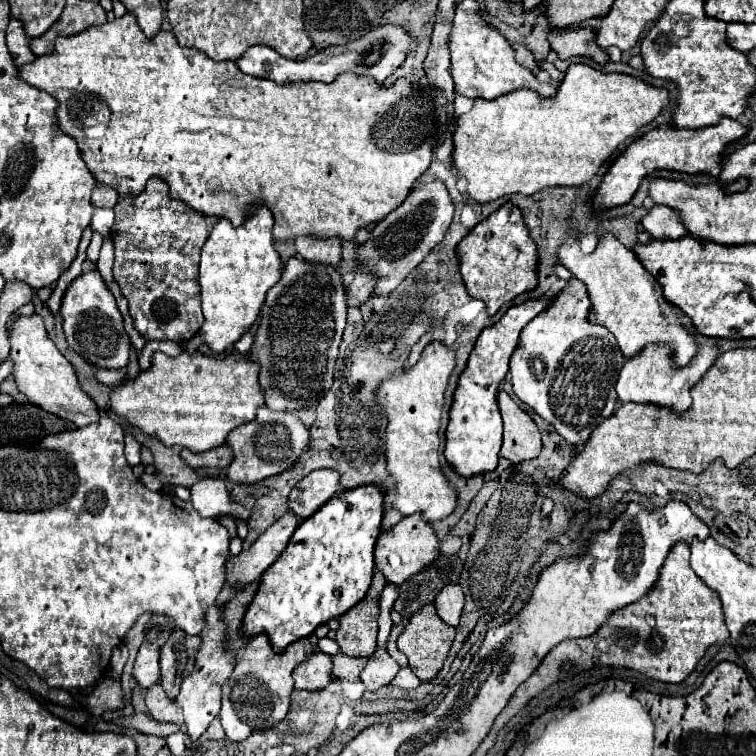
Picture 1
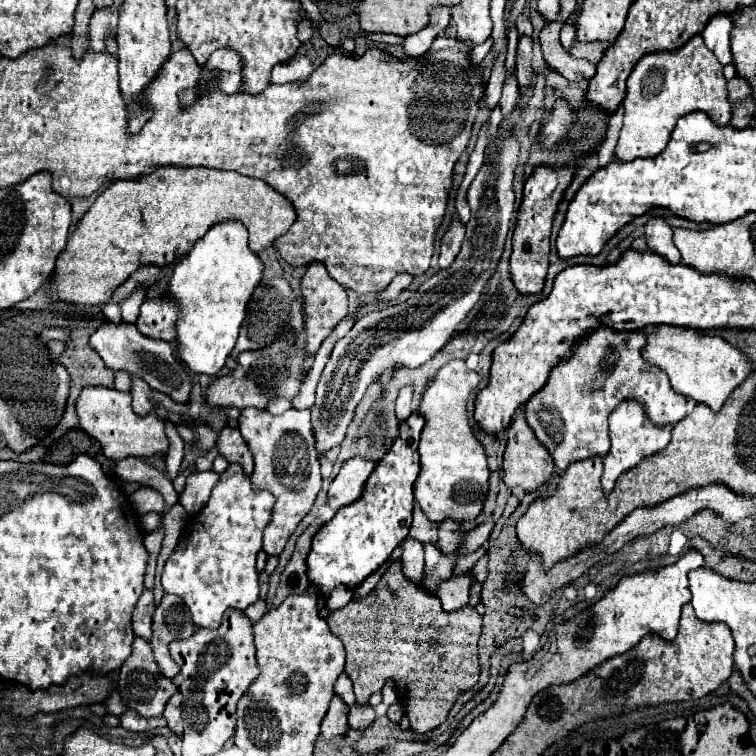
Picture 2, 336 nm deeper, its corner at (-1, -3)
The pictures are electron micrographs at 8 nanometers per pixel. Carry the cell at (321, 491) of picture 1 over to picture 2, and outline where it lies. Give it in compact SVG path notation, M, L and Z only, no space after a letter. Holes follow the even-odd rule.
M353 457L345 461L339 475L333 479L329 487L329 495L327 495L329 507L339 511L341 507L357 501L359 495L363 495L365 481L373 473L373 469L375 469L375 463L365 457Z

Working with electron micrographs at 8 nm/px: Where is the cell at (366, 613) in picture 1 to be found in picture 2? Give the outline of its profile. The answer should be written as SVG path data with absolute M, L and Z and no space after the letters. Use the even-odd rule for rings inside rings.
M393 561L391 567L383 573L377 587L365 595L351 599L343 609L331 611L327 617L331 631L343 641L347 651L345 673L353 681L357 705L367 705L369 697L383 689L385 681L391 679L397 687L399 703L403 703L405 713L411 721L415 733L427 733L441 723L445 723L447 713L451 711L457 697L473 689L479 681L479 657L477 641L481 635L481 615L473 607L463 607L461 611L443 611L441 601L435 593L415 585L401 571L401 561ZM429 639L435 639L437 645L431 647Z

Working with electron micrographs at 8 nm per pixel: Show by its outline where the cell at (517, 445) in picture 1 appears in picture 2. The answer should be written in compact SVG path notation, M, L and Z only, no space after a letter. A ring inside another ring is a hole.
M517 411L509 429L509 441L507 441L507 449L503 455L503 481L509 489L521 489L521 491L513 491L513 493L535 493L541 485L545 485L549 481L549 477L553 475L553 457L549 455L547 447L543 447L537 437L533 435L533 429L529 427L529 423L525 421L525 411Z

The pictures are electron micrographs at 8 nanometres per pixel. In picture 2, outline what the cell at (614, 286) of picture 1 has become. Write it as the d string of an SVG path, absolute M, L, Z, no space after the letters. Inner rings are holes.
M659 327L657 333L647 335L647 345L643 353L649 363L657 365L669 375L669 383L675 391L683 393L695 403L709 405L715 413L721 409L733 389L739 387L753 371L753 365L745 357L745 353L729 345L725 339L681 327Z

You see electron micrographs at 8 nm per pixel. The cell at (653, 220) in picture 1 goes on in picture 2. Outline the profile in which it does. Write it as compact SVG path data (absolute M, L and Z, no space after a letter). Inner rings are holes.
M651 217L649 223L645 225L645 239L647 247L651 251L657 251L659 255L665 255L669 263L677 265L681 261L679 249L673 245L673 231L661 217Z

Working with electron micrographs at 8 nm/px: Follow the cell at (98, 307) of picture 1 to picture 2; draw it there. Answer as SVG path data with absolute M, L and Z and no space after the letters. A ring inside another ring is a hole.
M105 323L101 329L97 329L91 335L91 347L99 353L99 357L105 361L105 365L111 367L113 371L123 369L123 371L127 371L131 375L139 375L153 389L169 395L173 401L187 403L191 387L193 387L193 377L173 357L173 349L171 349L169 343L147 339L145 335L141 335L137 331L135 325L129 325L129 323L121 323L121 325Z

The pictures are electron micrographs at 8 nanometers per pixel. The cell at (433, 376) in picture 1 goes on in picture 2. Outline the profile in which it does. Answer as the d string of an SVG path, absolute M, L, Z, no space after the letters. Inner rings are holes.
M453 359L427 385L421 405L419 405L419 411L425 415L425 427L423 427L421 443L419 443L421 473L415 481L415 501L421 505L425 515L433 519L435 523L441 523L445 519L457 519L457 521L475 519L483 511L483 503L489 493L491 469L487 463L487 455L479 439L473 435L473 429L467 419L467 399L471 391L479 385L479 381L481 381L481 375L475 371L469 371L463 359Z

